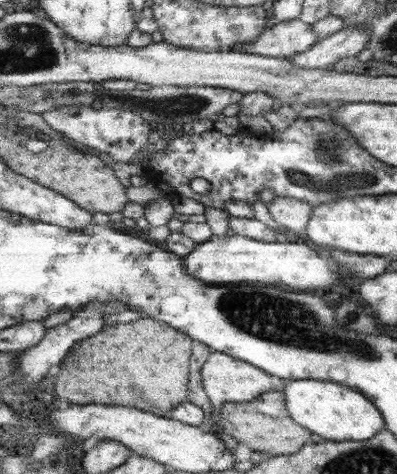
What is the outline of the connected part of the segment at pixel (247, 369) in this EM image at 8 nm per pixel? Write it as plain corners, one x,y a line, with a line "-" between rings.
213,351
209,361
205,364
202,371
204,390
209,395
214,407
216,421
222,414
224,405
228,402
247,403
257,400
263,393
273,391
275,378
267,372
260,370
258,366
253,366
249,362
242,362
240,359
233,358
229,354

